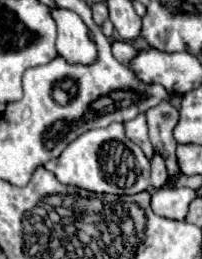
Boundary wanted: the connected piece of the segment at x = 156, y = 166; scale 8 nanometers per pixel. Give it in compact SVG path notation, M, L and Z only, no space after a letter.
M157 153L155 157L153 157L153 161L151 161L151 187L163 187L163 185L167 185L167 167L165 167L165 161L163 161L163 157Z

